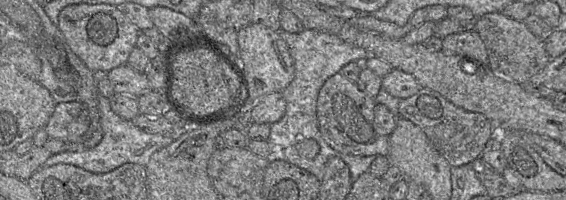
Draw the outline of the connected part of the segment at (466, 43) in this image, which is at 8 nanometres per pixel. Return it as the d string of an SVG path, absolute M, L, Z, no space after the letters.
M476 30L448 35L442 43L442 52L446 55L462 55L475 63L488 65L487 50Z

